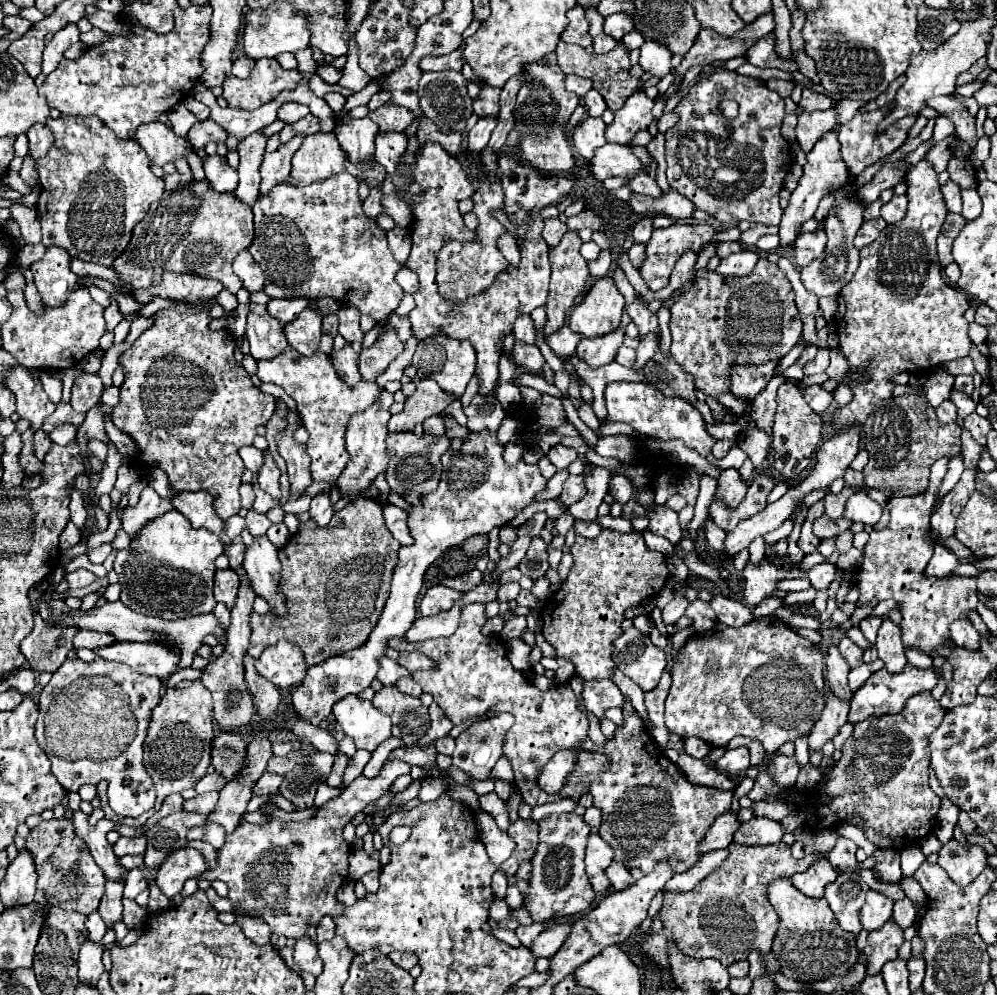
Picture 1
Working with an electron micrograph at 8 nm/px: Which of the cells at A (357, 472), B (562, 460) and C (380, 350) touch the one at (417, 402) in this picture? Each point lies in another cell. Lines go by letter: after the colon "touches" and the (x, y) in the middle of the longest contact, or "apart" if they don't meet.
A: touches (387, 423)
B: apart
C: apart

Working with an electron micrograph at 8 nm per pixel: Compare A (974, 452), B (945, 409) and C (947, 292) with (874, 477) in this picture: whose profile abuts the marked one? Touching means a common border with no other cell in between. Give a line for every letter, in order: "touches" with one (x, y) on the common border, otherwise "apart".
A: touches (960, 441)
B: touches (939, 421)
C: touches (874, 408)

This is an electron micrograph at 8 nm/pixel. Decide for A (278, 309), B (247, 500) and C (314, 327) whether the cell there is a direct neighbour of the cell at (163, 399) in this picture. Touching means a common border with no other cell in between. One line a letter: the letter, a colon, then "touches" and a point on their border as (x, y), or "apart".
A: apart
B: touches (239, 494)
C: apart

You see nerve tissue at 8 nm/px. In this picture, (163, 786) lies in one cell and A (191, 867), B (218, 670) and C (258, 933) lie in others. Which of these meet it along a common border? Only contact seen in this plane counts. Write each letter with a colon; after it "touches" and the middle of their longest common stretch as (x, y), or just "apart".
A: apart
B: touches (211, 698)
C: apart

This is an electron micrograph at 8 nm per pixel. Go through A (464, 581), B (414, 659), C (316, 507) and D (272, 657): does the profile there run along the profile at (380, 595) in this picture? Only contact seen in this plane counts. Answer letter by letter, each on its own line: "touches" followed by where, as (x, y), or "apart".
A: apart
B: apart
C: touches (326, 524)
D: touches (290, 643)

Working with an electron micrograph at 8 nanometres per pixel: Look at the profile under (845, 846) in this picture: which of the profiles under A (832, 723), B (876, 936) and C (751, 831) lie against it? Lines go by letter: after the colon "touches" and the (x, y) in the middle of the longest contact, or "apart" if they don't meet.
A: apart
B: apart
C: apart

